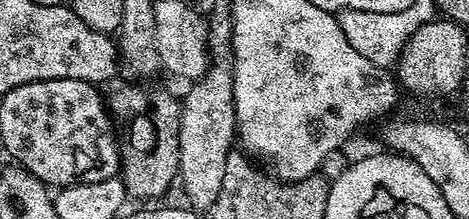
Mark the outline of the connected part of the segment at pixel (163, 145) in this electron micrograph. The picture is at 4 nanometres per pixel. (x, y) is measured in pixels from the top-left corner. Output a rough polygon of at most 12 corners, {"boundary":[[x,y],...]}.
{"boundary":[[125,82],[108,93],[126,193],[178,179],[181,100]]}

